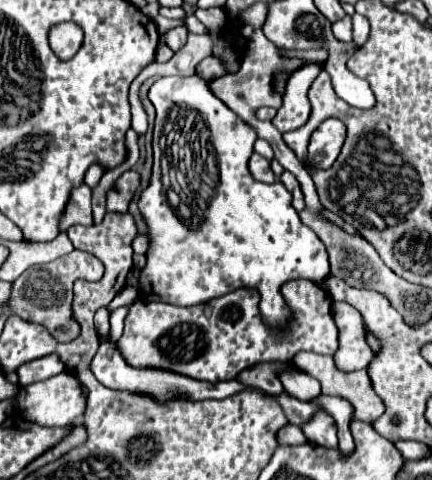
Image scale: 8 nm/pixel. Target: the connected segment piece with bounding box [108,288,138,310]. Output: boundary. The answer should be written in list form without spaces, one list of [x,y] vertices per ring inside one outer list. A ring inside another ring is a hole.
[[[124,288],[122,292],[118,292],[116,294],[116,298],[110,302],[110,310],[114,310],[114,308],[118,308],[118,306],[124,306],[124,304],[132,304],[134,300],[138,298],[138,290],[134,290],[134,288]]]

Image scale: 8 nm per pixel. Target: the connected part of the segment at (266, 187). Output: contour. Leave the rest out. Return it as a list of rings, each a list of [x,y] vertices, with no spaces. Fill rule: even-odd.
[[[168,76],[168,78],[160,78],[152,84],[150,92],[148,92],[150,102],[156,108],[156,126],[154,126],[154,168],[152,168],[152,180],[150,186],[142,192],[140,196],[140,212],[148,224],[148,234],[150,234],[150,248],[146,252],[146,266],[140,272],[140,298],[148,300],[148,302],[168,302],[168,304],[176,304],[176,306],[194,306],[200,302],[210,302],[212,298],[218,298],[226,292],[232,292],[236,288],[256,288],[262,296],[262,306],[260,306],[260,314],[264,324],[268,324],[270,328],[278,328],[280,332],[284,328],[288,328],[288,320],[292,320],[292,310],[288,308],[288,304],[284,302],[282,294],[280,294],[280,286],[286,280],[292,278],[308,278],[308,280],[322,280],[328,274],[328,254],[326,254],[326,246],[322,244],[322,240],[308,228],[302,224],[302,220],[298,218],[298,212],[292,208],[292,194],[284,188],[282,182],[274,182],[274,184],[264,184],[264,182],[256,182],[250,172],[248,172],[248,158],[252,156],[252,146],[256,142],[256,130],[244,122],[242,118],[238,118],[208,86],[208,82],[200,76]]]

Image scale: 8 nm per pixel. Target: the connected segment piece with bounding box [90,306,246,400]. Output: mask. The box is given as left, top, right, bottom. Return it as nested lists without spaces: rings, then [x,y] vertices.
[[[104,306],[102,310],[96,312],[96,330],[100,334],[100,348],[90,364],[92,372],[96,374],[96,378],[112,388],[112,390],[132,390],[132,392],[138,392],[138,394],[150,394],[150,396],[156,396],[160,400],[168,400],[170,396],[190,396],[190,398],[196,398],[196,400],[204,400],[204,398],[216,398],[216,400],[222,400],[222,398],[228,398],[228,396],[234,396],[234,394],[240,394],[246,390],[246,386],[238,380],[226,380],[226,382],[204,382],[204,380],[194,380],[190,376],[182,376],[178,372],[172,372],[172,370],[162,370],[162,368],[136,368],[136,366],[130,366],[124,356],[120,354],[116,342],[108,340],[110,336],[110,312],[108,308]]]

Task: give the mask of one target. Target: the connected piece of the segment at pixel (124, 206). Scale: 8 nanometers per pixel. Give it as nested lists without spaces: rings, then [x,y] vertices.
[[[128,170],[124,172],[114,188],[108,192],[108,202],[106,202],[106,210],[108,212],[126,212],[128,210],[128,204],[134,196],[134,192],[138,190],[140,186],[140,174],[136,170]]]

